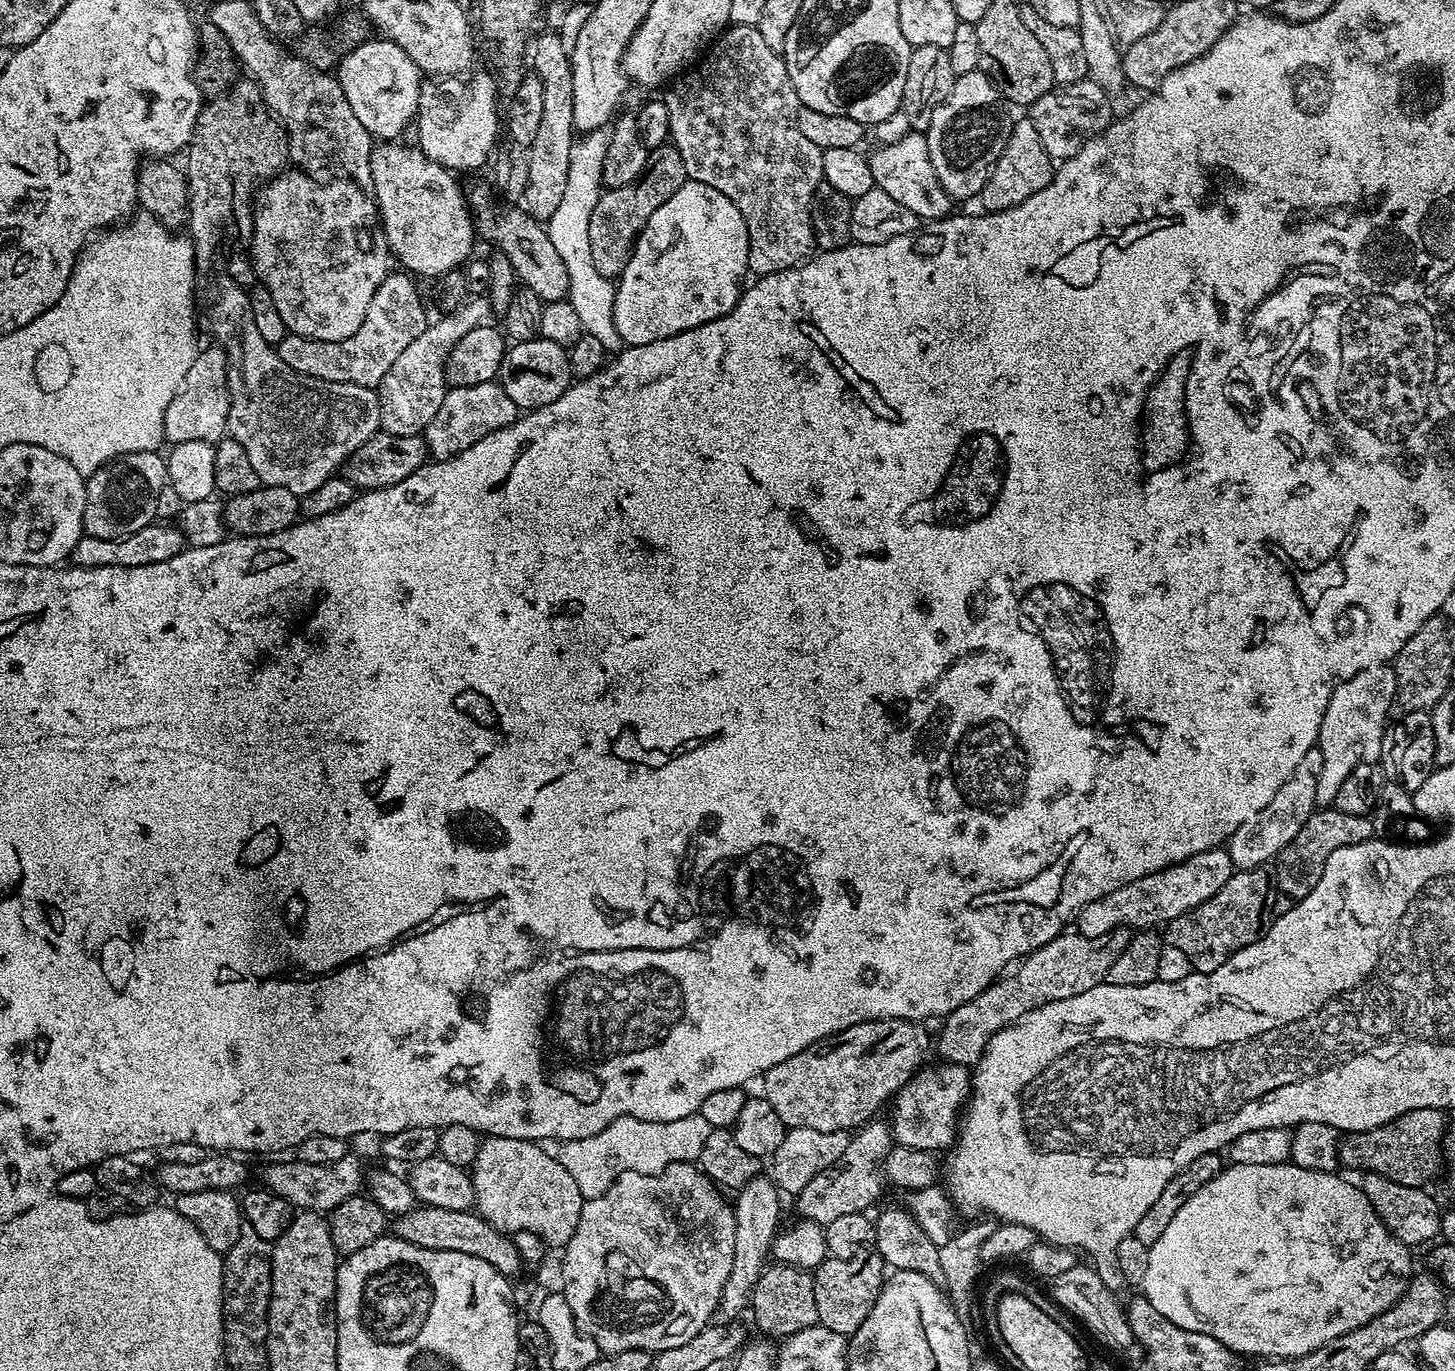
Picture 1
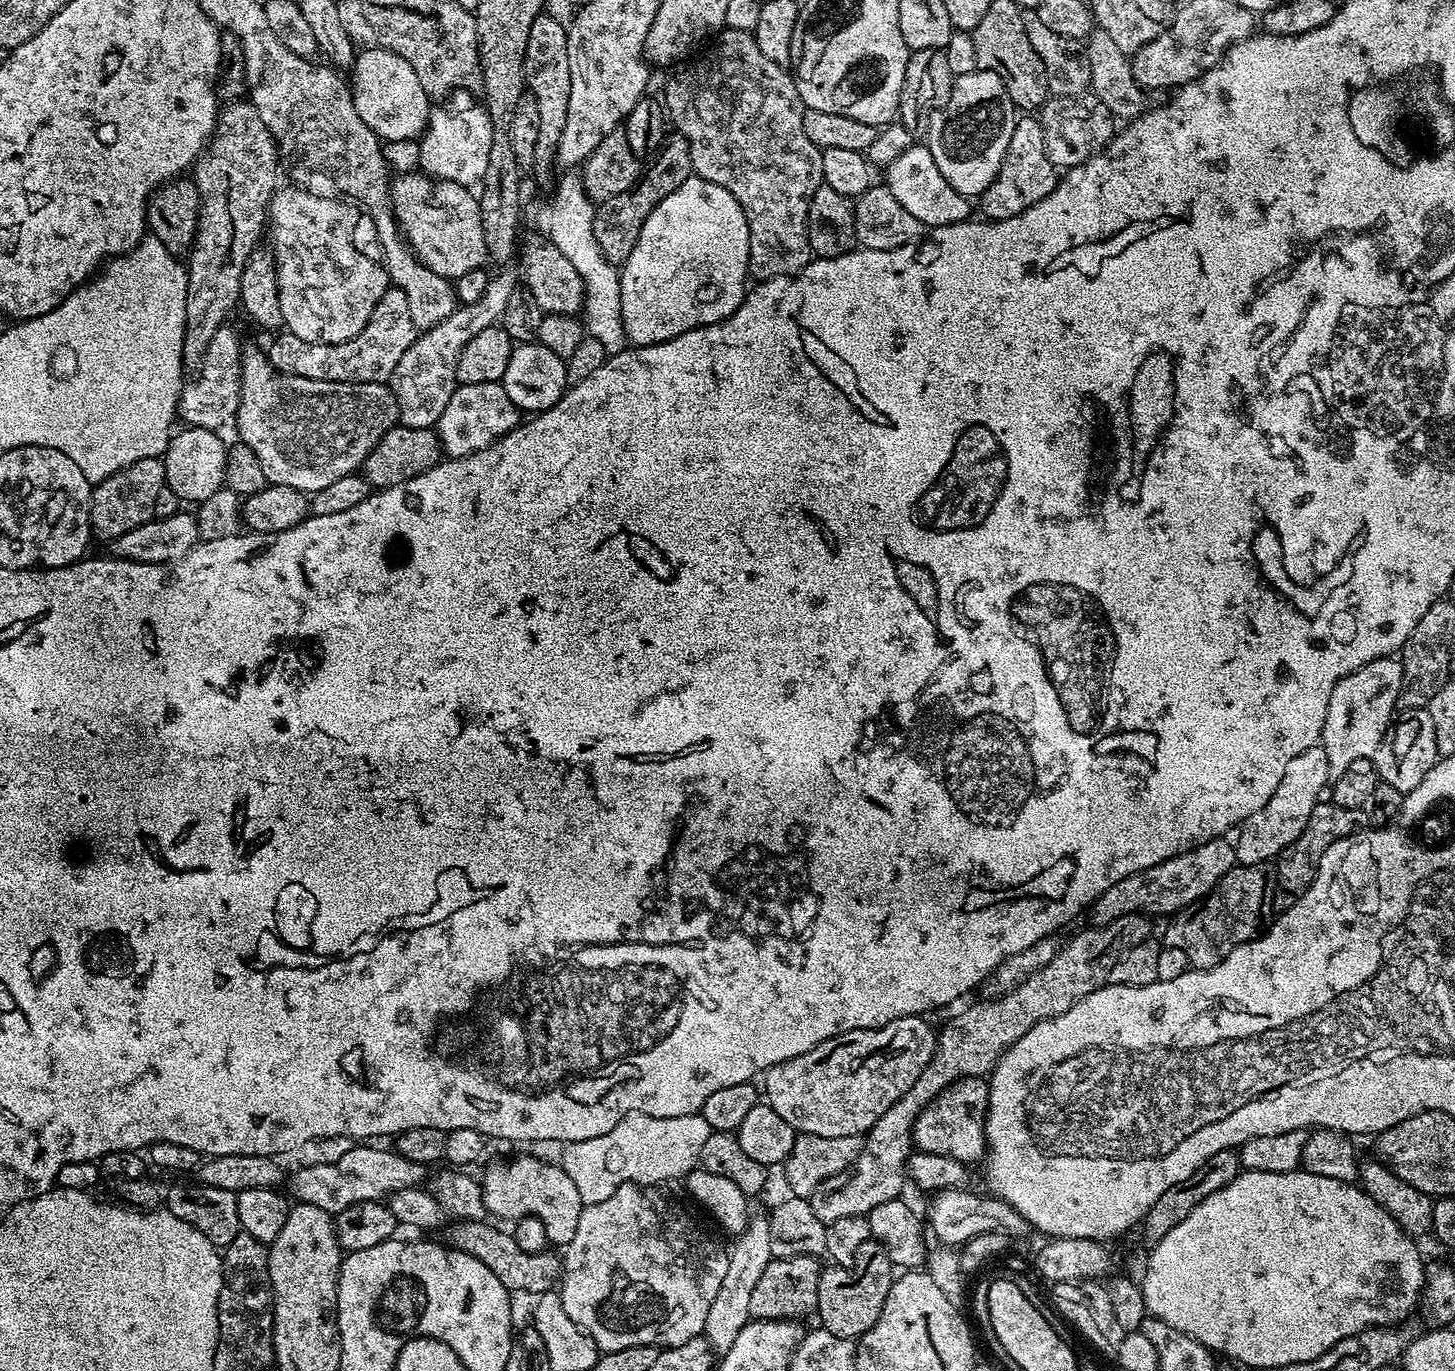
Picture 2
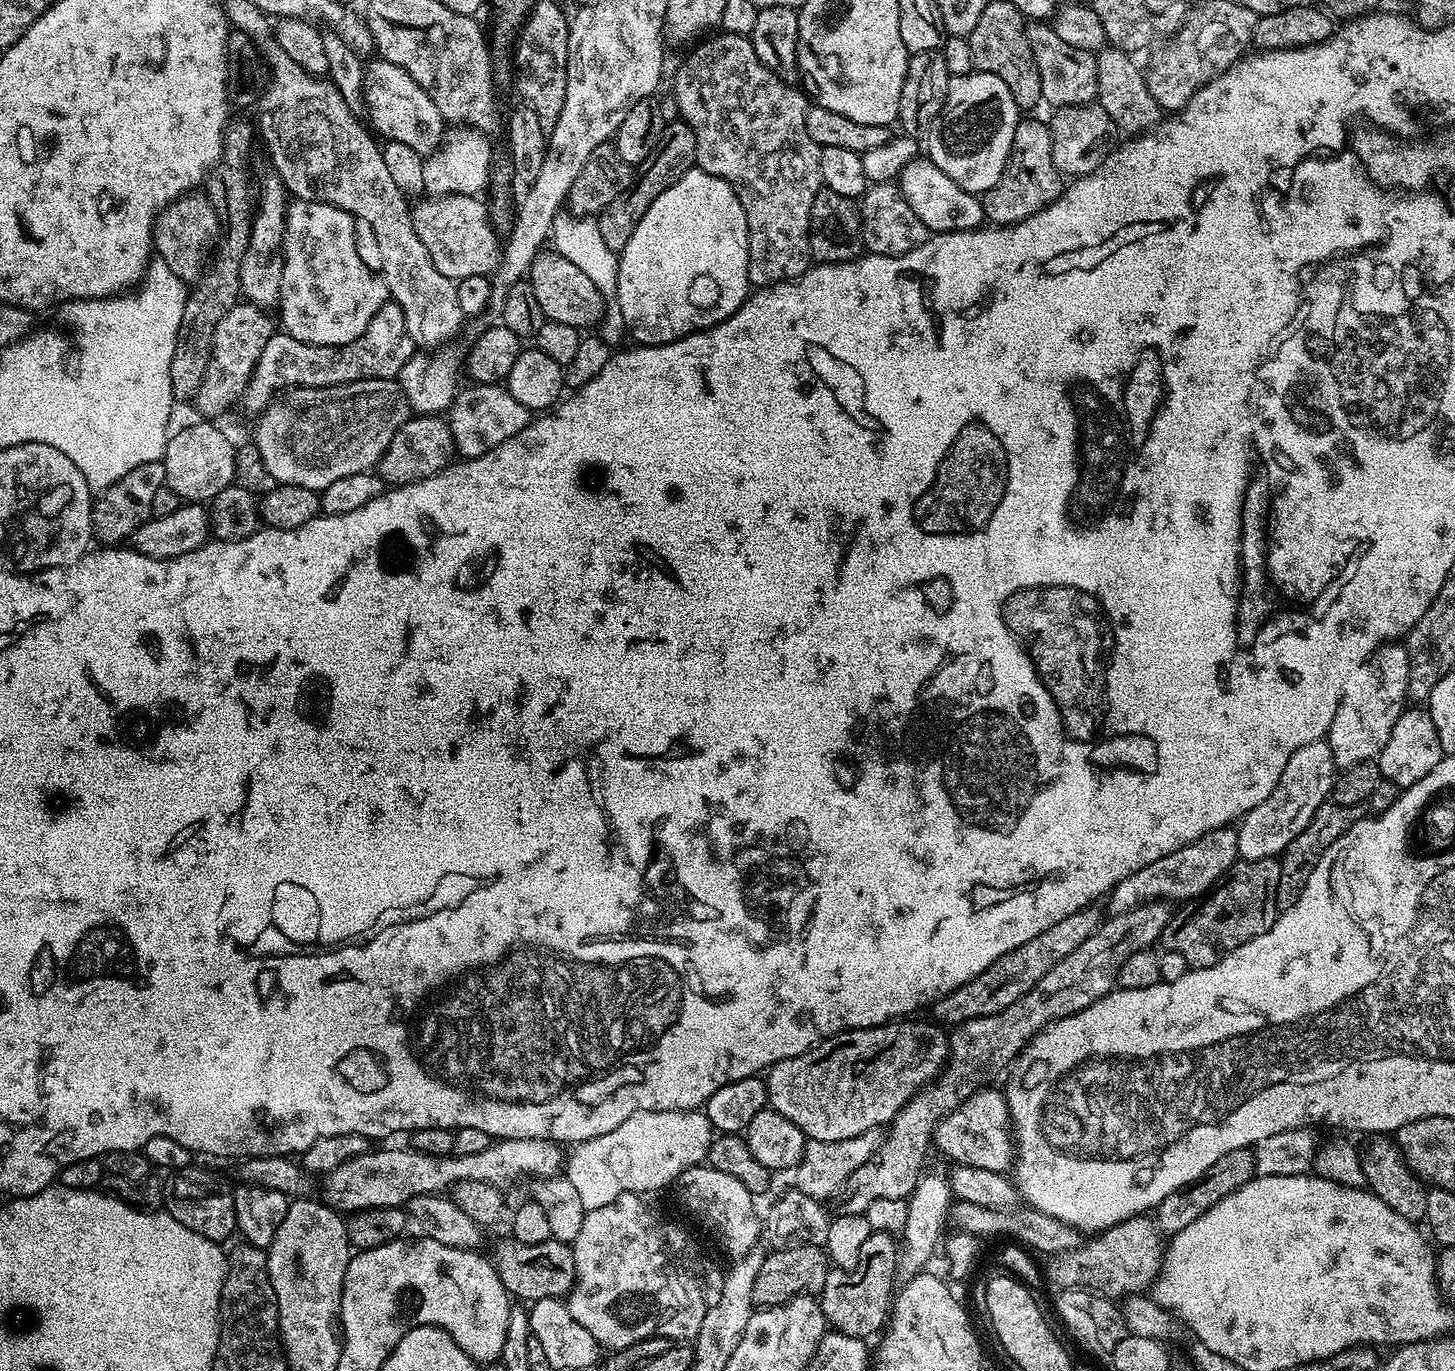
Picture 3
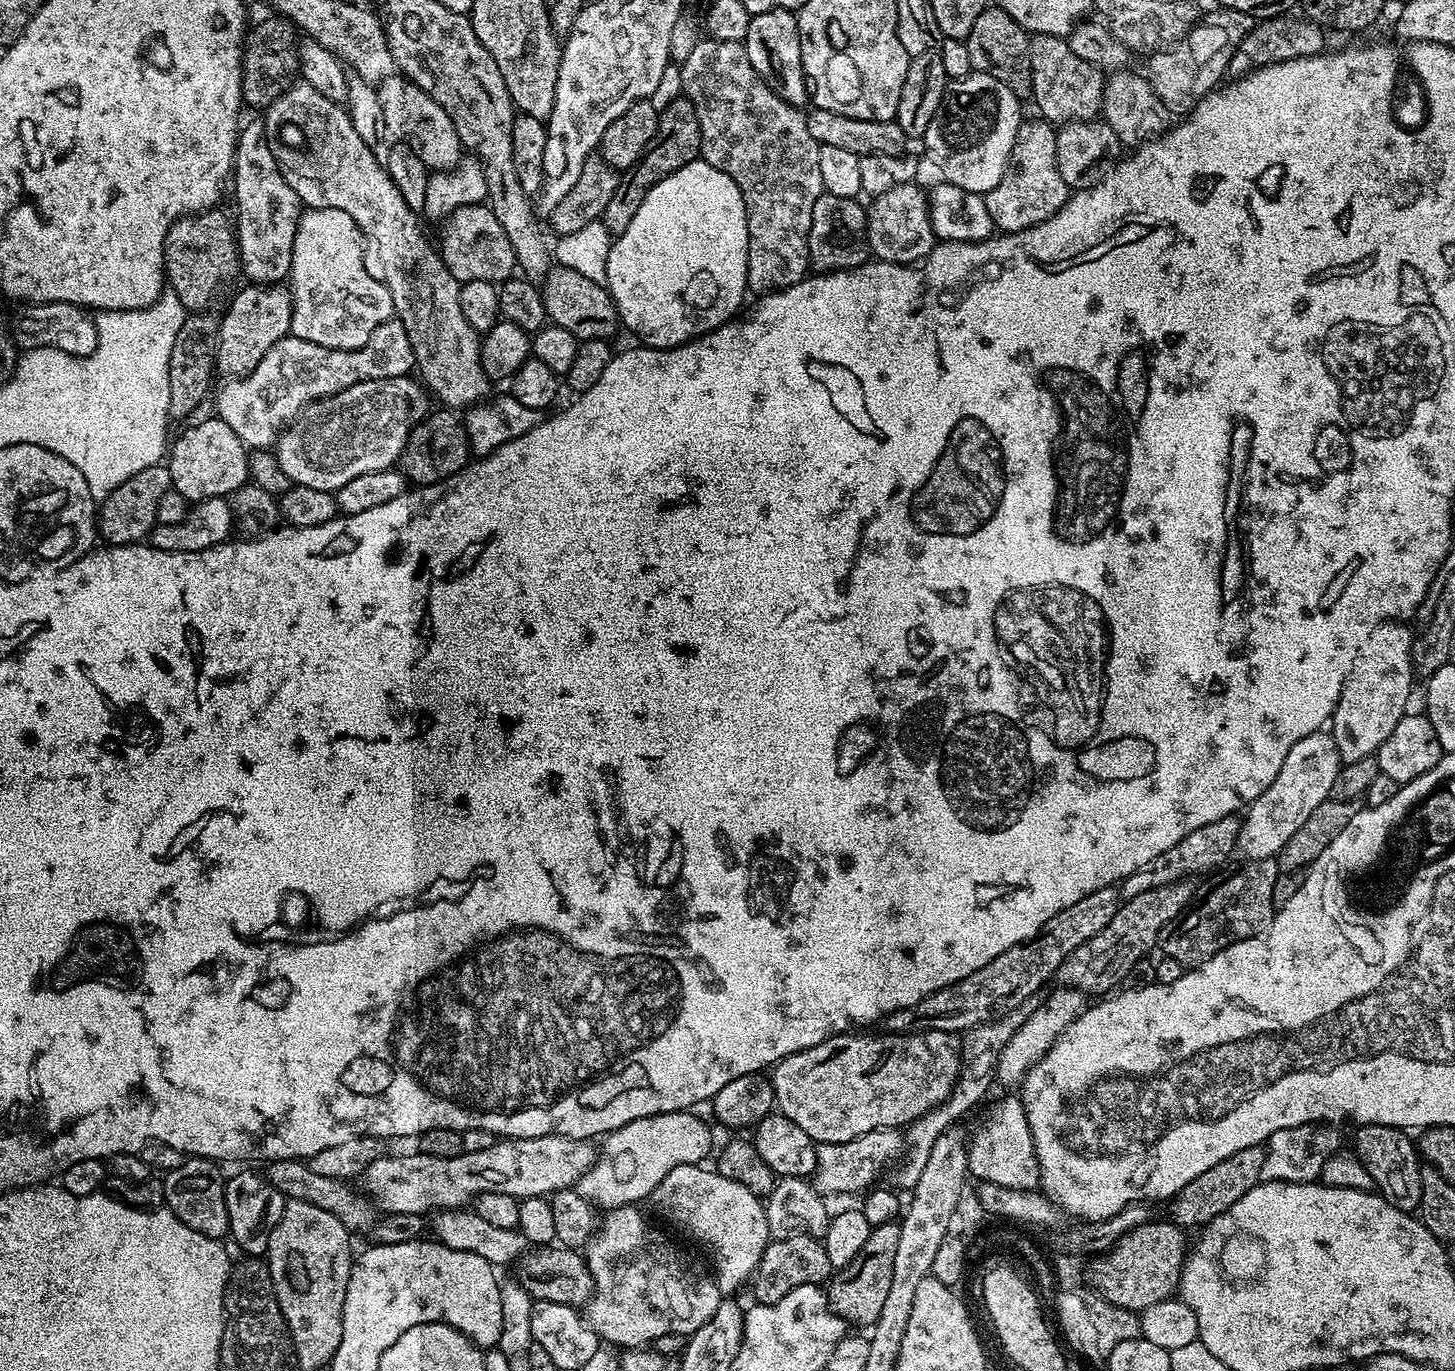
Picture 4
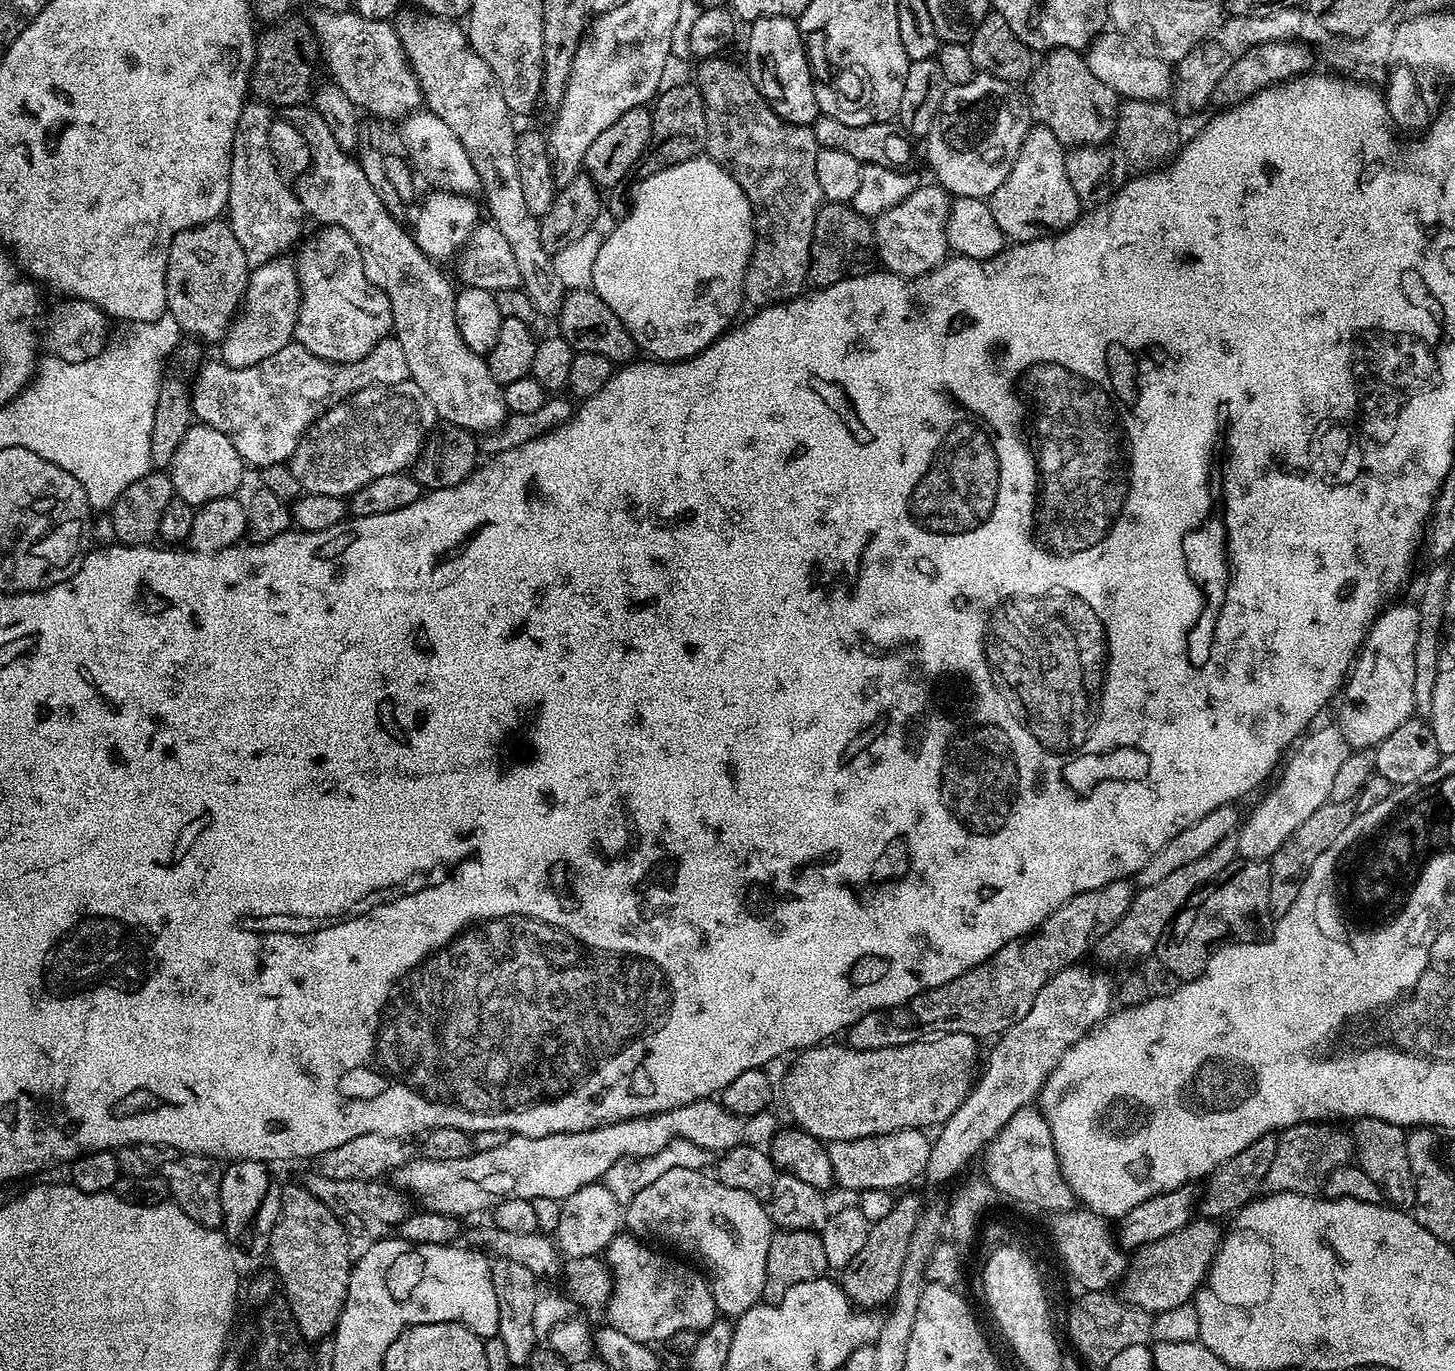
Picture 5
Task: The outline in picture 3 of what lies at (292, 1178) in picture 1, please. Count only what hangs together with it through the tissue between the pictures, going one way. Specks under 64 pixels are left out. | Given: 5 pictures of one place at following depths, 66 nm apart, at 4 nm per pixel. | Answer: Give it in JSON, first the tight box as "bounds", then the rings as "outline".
{"bounds":[323,1140,566,1214],"outline":[[[496,1140],[489,1148],[482,1150],[482,1154],[468,1154],[466,1156],[431,1156],[430,1154],[413,1152],[407,1147],[404,1148],[384,1148],[381,1152],[369,1150],[360,1156],[350,1158],[350,1162],[342,1162],[342,1166],[330,1170],[323,1177],[323,1202],[341,1214],[361,1212],[367,1208],[399,1208],[407,1205],[408,1201],[416,1195],[447,1193],[455,1188],[458,1182],[473,1180],[474,1182],[505,1186],[504,1184],[512,1184],[515,1180],[522,1179],[523,1176],[547,1178],[557,1175],[566,1164],[565,1149],[554,1140]]]}

